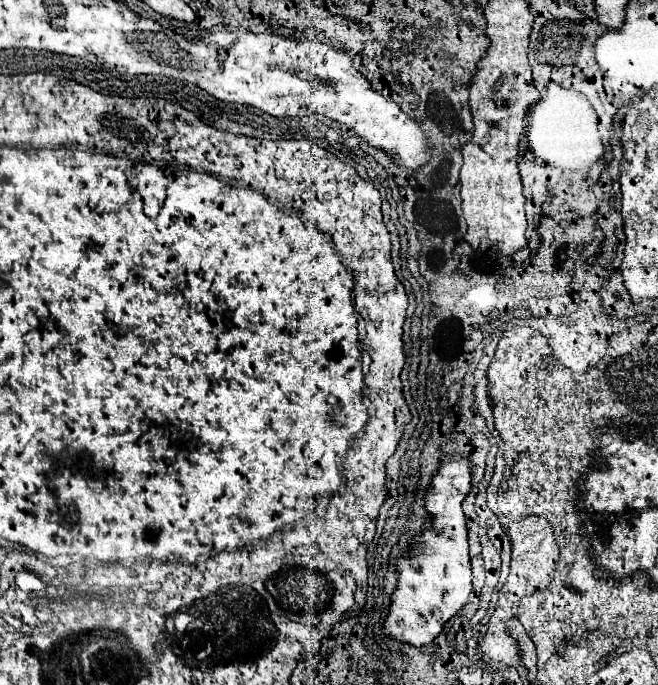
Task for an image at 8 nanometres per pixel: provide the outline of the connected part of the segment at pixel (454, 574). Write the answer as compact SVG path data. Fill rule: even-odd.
M450 458L440 464L426 494L426 510L432 514L432 530L424 530L410 556L398 562L398 588L392 594L390 614L384 632L412 646L426 646L444 628L444 624L462 610L472 590L466 520L462 500L470 492L470 460Z

